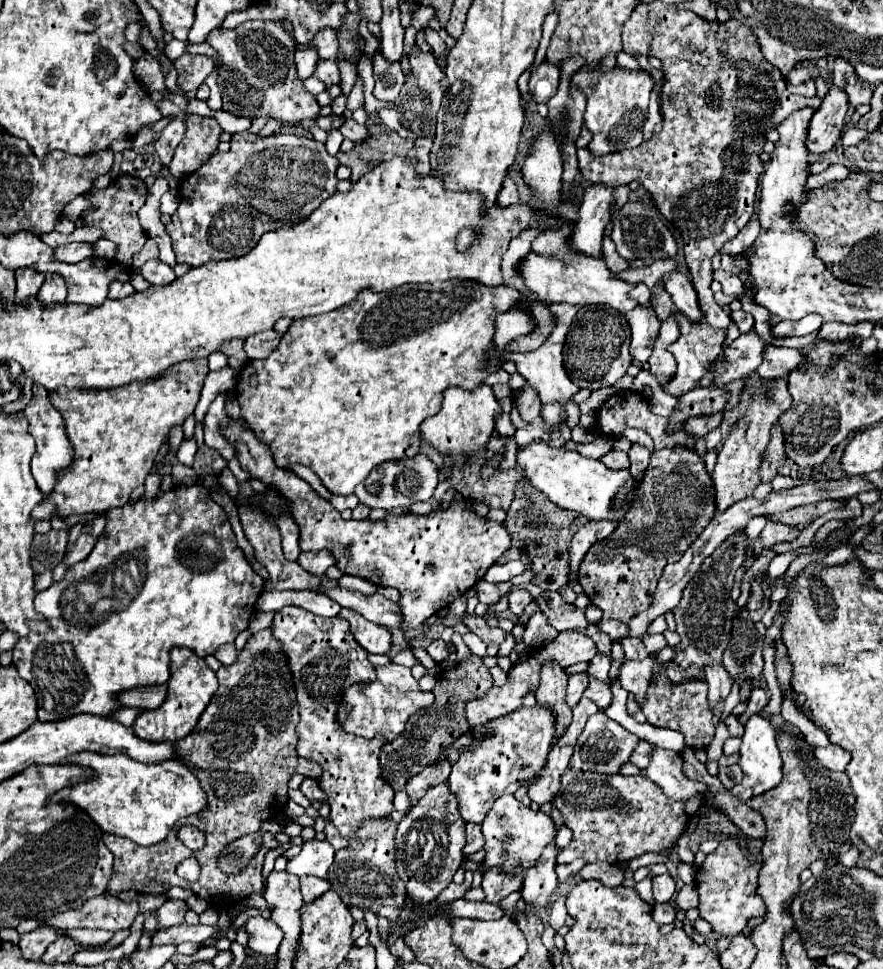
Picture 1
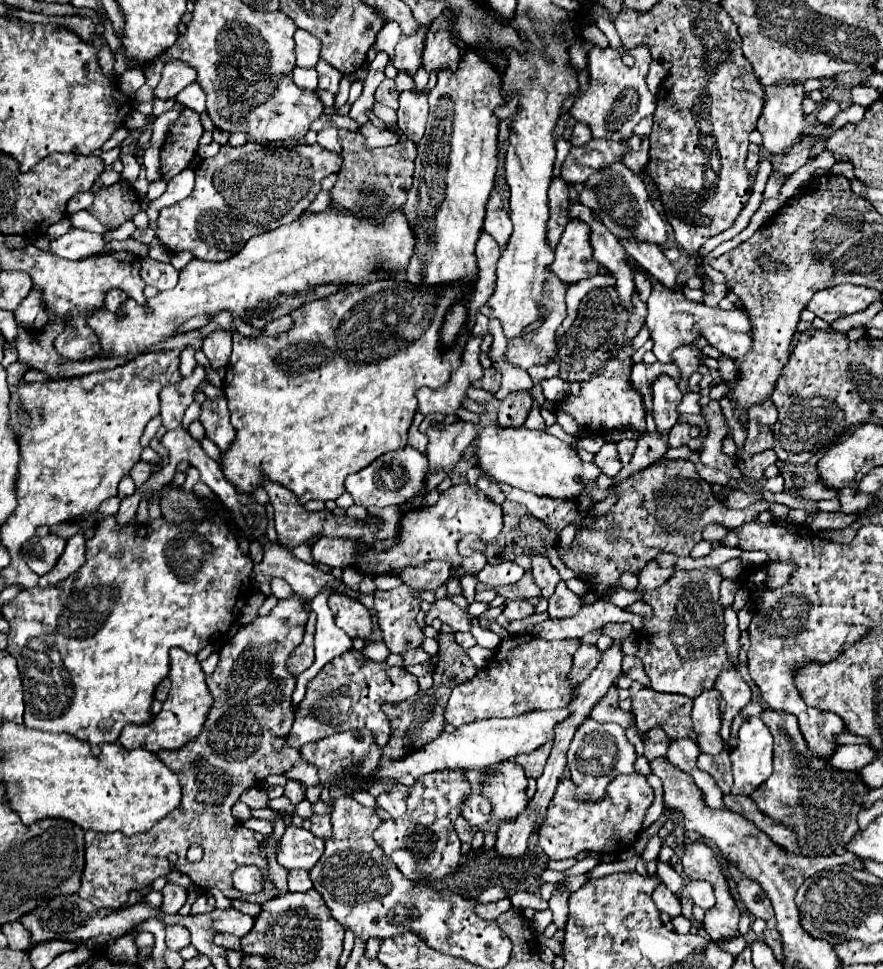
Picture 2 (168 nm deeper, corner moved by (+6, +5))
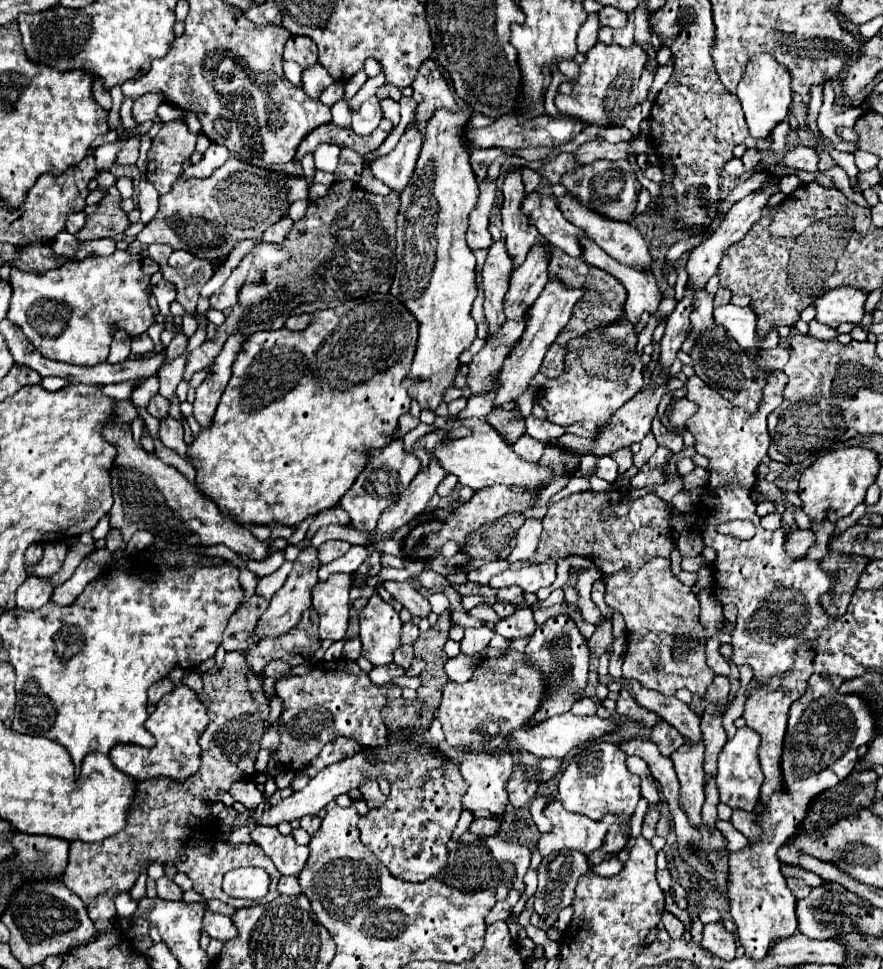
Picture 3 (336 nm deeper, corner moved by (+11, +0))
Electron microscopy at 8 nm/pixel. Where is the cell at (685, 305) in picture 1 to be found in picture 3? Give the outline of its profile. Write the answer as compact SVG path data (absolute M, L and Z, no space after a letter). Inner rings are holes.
M565 193L565 197L559 199L559 207L561 207L561 213L571 219L573 225L581 227L589 239L593 239L605 253L609 253L613 259L617 259L619 263L625 263L629 267L635 267L639 271L649 271L649 265L651 265L651 255L649 255L649 247L645 245L643 237L639 235L639 231L629 225L629 223L617 223L613 219L605 219L597 213L593 213L589 207L581 205L571 193Z

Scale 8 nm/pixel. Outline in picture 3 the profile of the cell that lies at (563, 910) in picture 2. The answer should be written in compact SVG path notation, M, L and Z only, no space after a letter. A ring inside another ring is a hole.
M557 851L549 857L543 857L543 861L537 869L539 887L535 891L535 913L545 921L547 929L555 929L555 923L557 923L557 917L559 917L561 909L569 907L573 897L575 897L577 879L581 875L585 875L587 871L589 871L587 859L579 851Z

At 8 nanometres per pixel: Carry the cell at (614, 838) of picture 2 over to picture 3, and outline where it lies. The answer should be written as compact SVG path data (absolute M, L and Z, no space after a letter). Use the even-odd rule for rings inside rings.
M551 801L545 807L545 817L551 819L553 831L539 837L539 853L547 857L551 851L577 849L591 853L605 843L607 827L615 821L613 815L605 815L603 821L591 821L581 813L569 813L559 801Z

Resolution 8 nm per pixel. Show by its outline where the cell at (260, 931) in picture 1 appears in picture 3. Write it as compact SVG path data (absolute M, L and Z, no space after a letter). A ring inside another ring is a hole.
M205 909L205 917L203 917L203 929L213 937L213 939L219 939L219 941L229 941L237 935L237 929L233 927L231 919L227 915L221 915L221 913L213 913L209 909Z

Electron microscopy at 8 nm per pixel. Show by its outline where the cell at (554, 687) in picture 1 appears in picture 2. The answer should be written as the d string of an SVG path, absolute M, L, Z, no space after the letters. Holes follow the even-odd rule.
M548 742L546 746L540 746L538 750L532 750L530 754L518 754L516 762L522 764L528 778L538 778L546 766L550 750L552 750L552 742Z

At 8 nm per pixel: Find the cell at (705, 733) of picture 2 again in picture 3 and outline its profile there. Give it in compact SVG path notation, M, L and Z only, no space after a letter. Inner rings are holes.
M703 743L697 745L681 745L671 761L677 771L677 779L681 783L681 809L685 811L689 823L693 827L701 827L701 807L705 801L703 793Z

